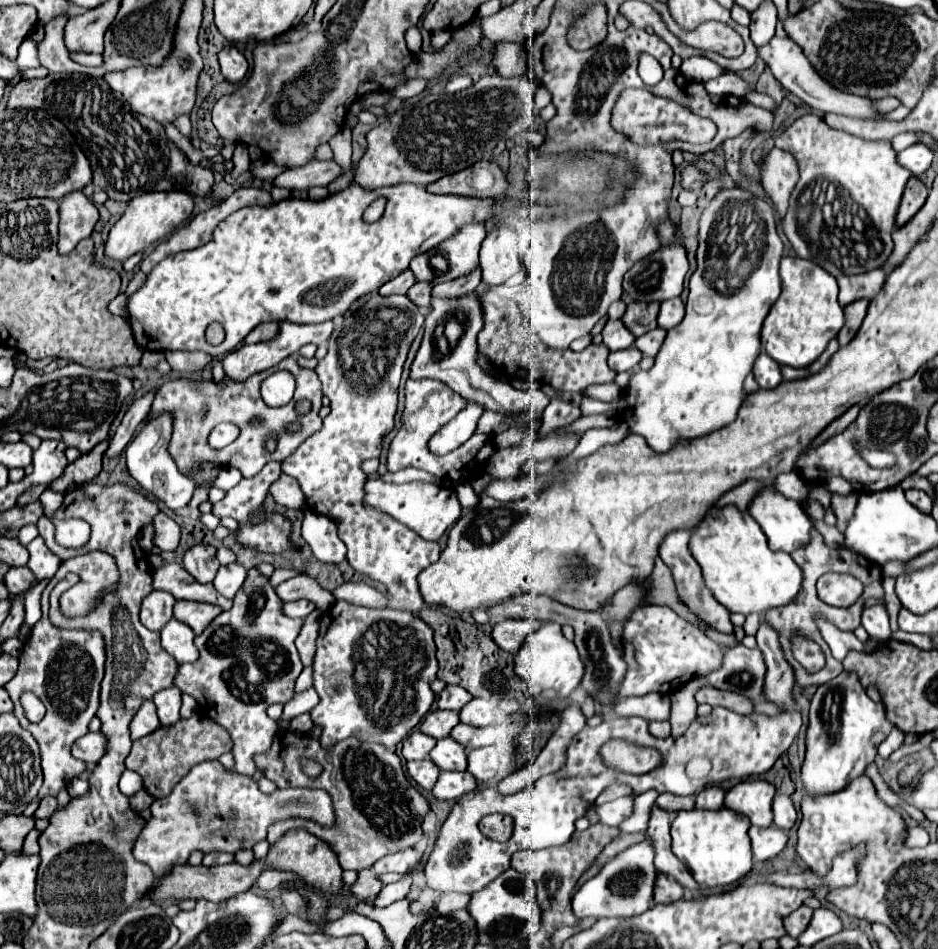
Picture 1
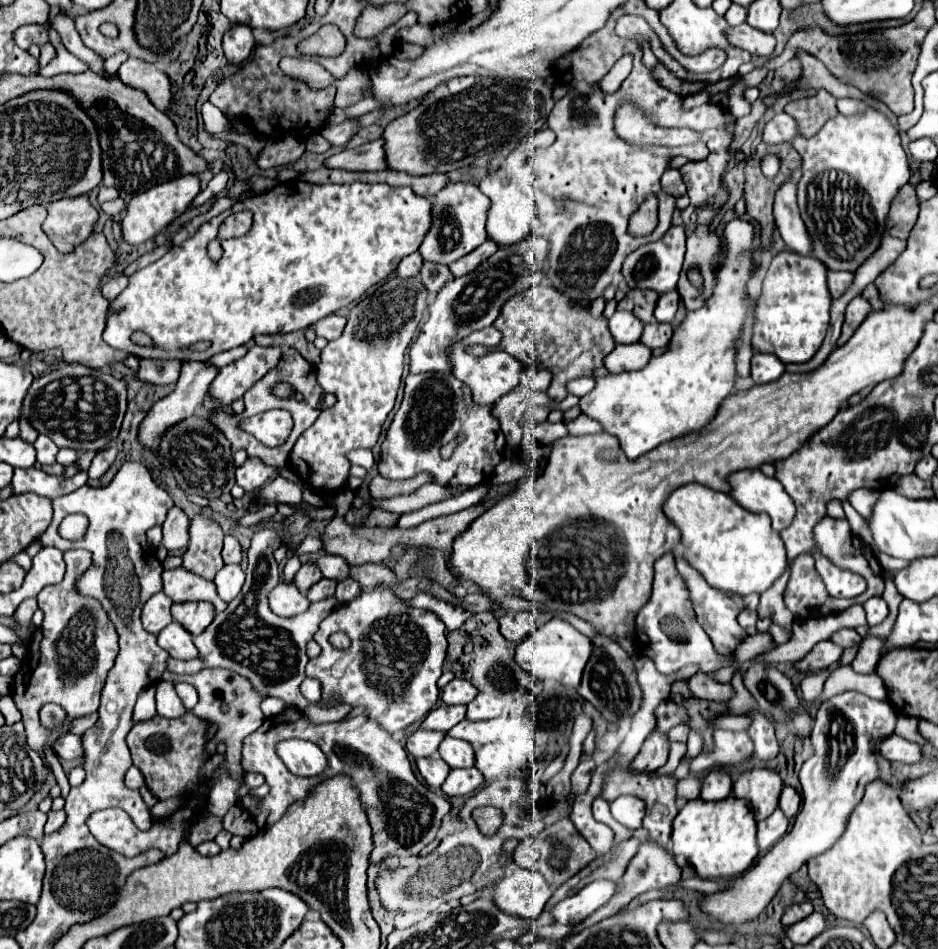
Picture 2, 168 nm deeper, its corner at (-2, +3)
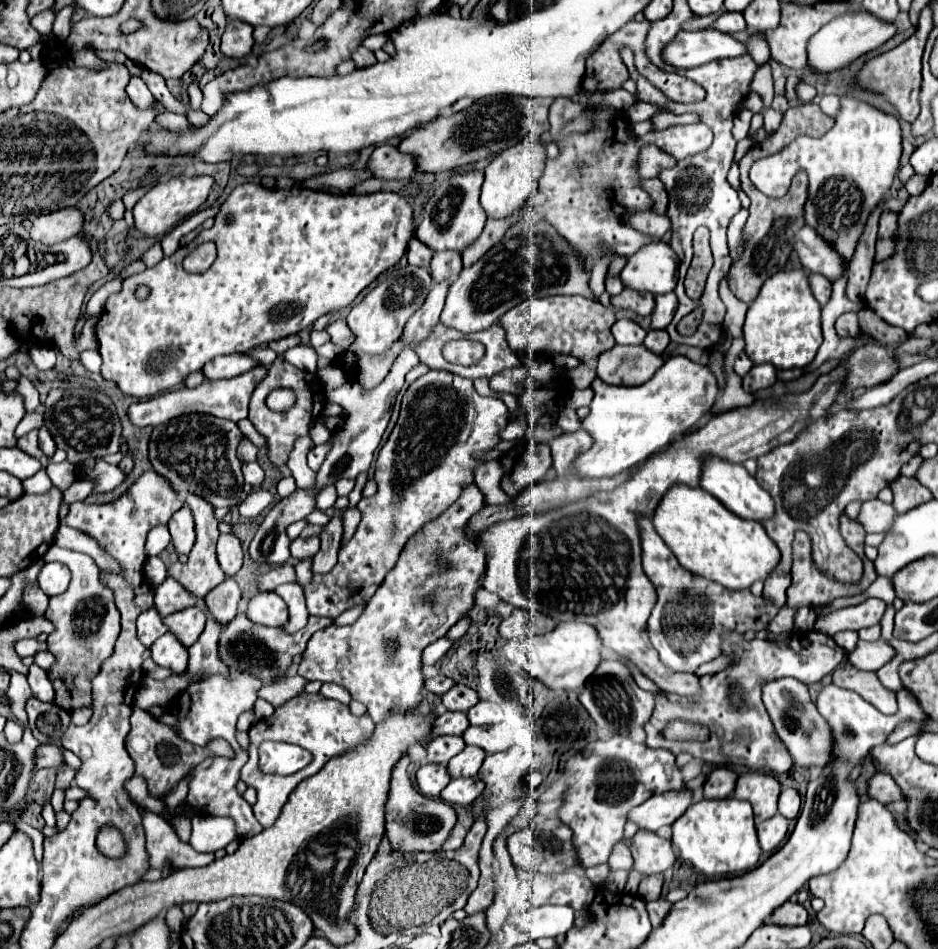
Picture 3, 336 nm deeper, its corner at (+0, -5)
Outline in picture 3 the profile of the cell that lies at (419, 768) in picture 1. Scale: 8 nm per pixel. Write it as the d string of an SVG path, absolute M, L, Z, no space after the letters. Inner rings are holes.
M422 765L416 771L416 785L422 795L428 797L440 797L440 791L450 783L450 773L446 771L446 765Z

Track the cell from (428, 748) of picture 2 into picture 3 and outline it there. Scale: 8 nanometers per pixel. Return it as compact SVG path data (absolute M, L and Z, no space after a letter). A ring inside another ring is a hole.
M434 737L426 745L426 759L428 763L448 763L456 753L464 747L462 737Z

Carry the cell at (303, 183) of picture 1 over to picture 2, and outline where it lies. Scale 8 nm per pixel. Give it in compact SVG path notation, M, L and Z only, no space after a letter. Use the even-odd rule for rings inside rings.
M376 139L376 141L366 143L366 151L344 149L342 153L332 155L326 161L326 167L348 169L348 171L382 171L382 169L388 169L384 139Z

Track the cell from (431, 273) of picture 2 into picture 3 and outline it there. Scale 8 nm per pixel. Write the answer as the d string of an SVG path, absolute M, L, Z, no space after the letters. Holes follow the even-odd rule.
M442 251L442 253L434 253L432 263L430 263L430 275L434 279L434 283L438 283L438 279L458 279L462 271L462 259L460 253L456 251Z

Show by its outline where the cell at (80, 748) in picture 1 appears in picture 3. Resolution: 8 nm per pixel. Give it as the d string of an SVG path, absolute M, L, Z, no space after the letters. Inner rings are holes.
M60 743L40 745L36 749L36 769L42 767L62 767L64 765L64 749Z

